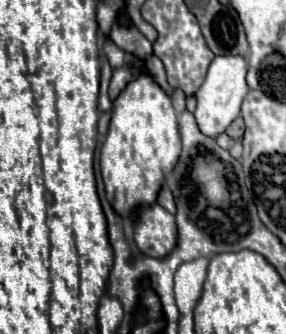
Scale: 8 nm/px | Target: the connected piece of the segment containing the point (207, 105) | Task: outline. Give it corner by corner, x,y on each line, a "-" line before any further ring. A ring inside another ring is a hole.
224,55
224,57
216,57
212,61
212,65
208,69
208,75
206,75
206,81
196,91
194,119
196,119
196,125
198,125
202,135
216,139
240,115
242,99
248,93
248,85
246,85
244,77
246,77
246,59
244,57

